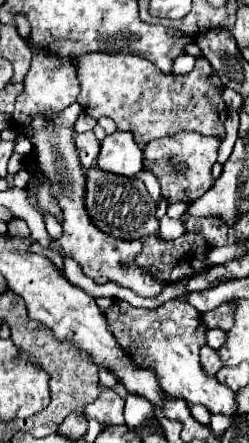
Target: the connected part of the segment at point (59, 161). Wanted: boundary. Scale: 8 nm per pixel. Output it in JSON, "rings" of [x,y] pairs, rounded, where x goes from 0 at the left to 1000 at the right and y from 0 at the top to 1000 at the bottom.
{"rings":[[[297,230],[273,244],[257,244],[249,253],[217,257],[201,271],[145,266],[129,275],[129,289],[112,289],[112,298],[96,298],[96,307],[112,316],[129,316],[129,325],[145,330],[145,352],[209,415],[209,433],[217,433],[217,442],[249,470],[249,483],[257,483],[257,506],[249,506],[257,528],[241,542],[209,546],[209,560],[241,564],[249,573],[289,578],[329,600],[337,619],[361,628],[418,623],[442,637],[466,637],[498,650],[538,655],[570,673],[627,673],[651,664],[667,641],[610,632],[610,623],[594,623],[594,614],[578,614],[570,605],[546,605],[546,596],[530,596],[538,578],[550,578],[570,564],[570,546],[562,542],[474,542],[458,533],[402,524],[361,501],[361,492],[337,474],[337,384],[321,375],[313,343],[289,321],[289,302],[297,302],[289,284],[321,253],[329,253],[321,235]]]}

